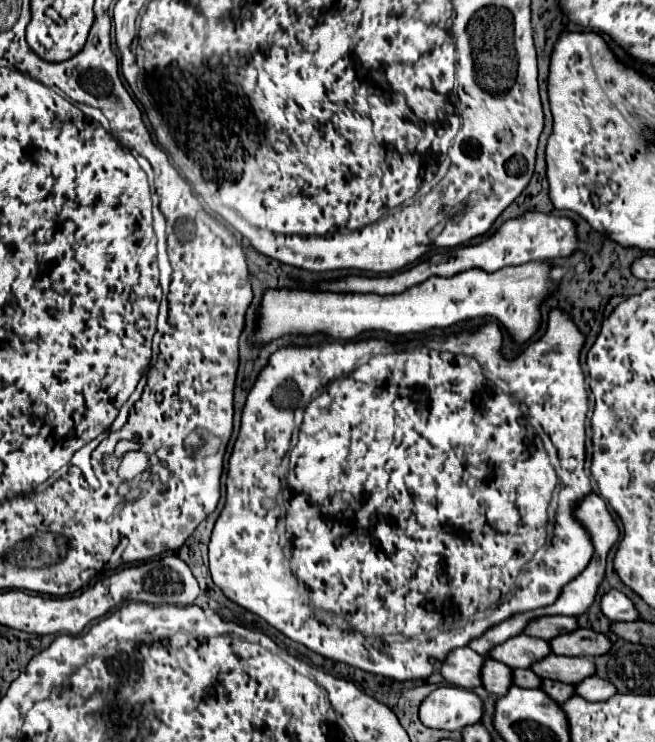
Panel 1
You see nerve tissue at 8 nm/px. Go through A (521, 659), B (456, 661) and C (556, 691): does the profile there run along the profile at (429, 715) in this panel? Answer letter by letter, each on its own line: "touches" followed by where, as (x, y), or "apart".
A: apart
B: touches (458, 686)
C: apart

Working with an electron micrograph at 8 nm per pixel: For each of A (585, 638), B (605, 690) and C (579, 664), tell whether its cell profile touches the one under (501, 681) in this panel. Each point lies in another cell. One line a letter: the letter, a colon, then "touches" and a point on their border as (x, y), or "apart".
A: apart
B: apart
C: apart

